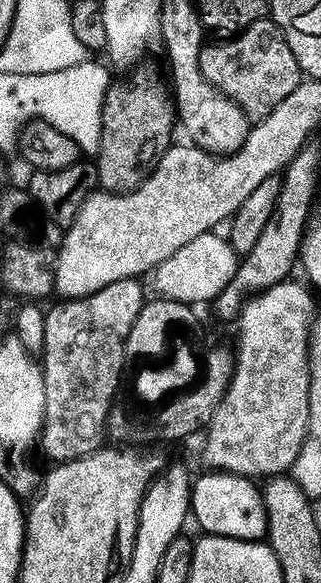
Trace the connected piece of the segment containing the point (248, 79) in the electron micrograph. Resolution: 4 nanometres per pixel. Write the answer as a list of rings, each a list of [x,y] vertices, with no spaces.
[[[270,19],[246,26],[232,41],[204,44],[201,75],[205,75],[211,86],[233,99],[252,122],[264,121],[301,80],[299,64],[293,59],[293,51],[289,51],[289,43]]]

